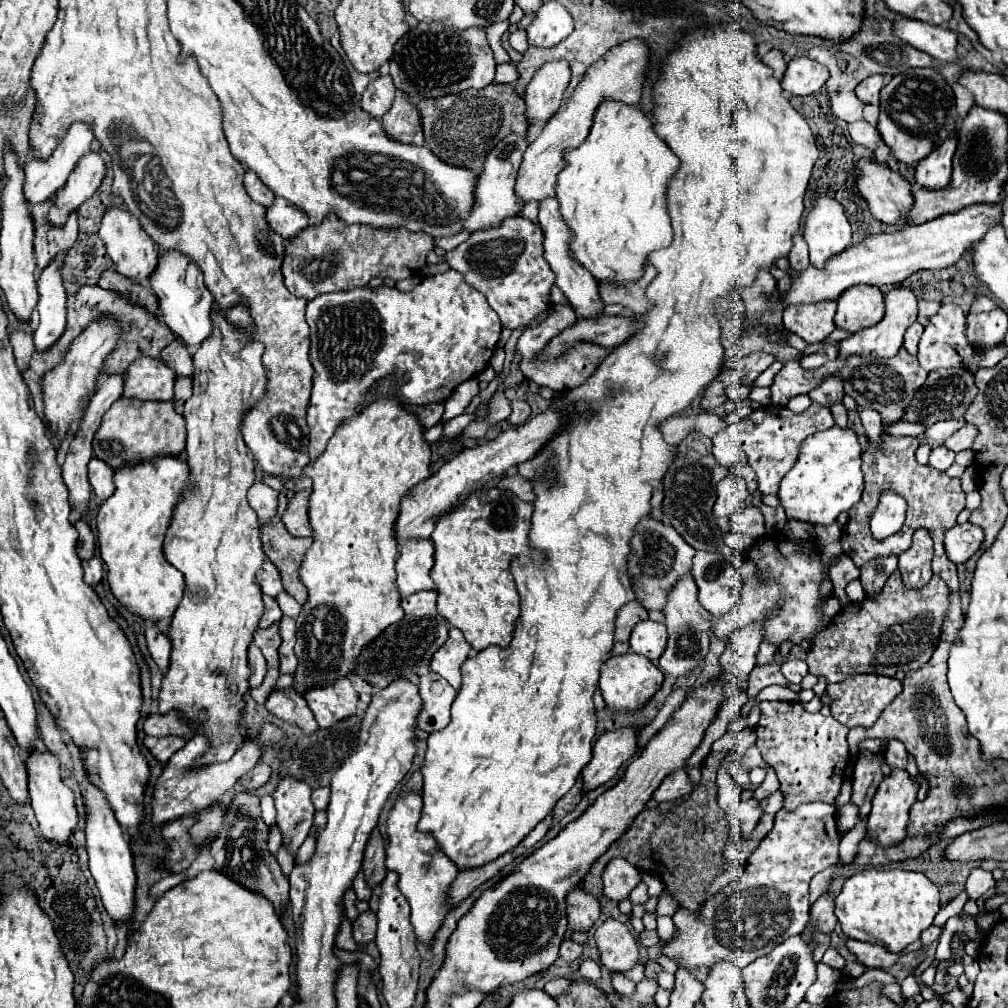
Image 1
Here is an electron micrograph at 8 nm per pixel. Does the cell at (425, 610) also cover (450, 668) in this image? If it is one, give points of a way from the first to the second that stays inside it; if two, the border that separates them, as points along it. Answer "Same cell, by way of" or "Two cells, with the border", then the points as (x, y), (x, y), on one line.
Two cells, with the border (427, 669), (430, 665), (430, 660), (433, 658), (433, 655), (444, 645), (444, 642), (446, 642), (446, 640), (448, 639), (449, 626)

